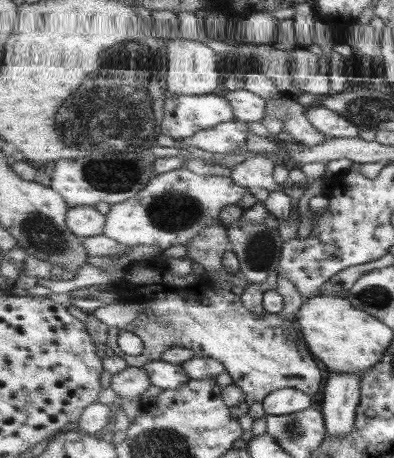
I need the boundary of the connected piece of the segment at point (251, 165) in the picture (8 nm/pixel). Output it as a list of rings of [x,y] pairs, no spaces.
[[[265,154],[245,159],[232,168],[231,178],[242,187],[249,190],[267,189],[270,192],[282,189],[282,186],[274,181],[274,160]]]

